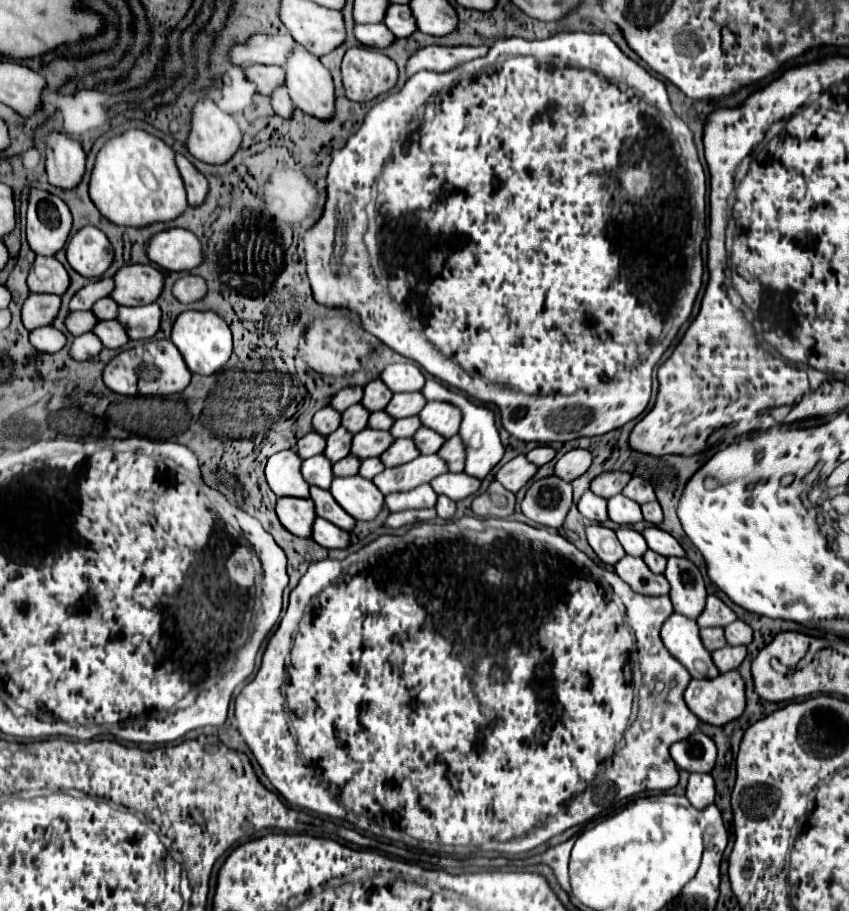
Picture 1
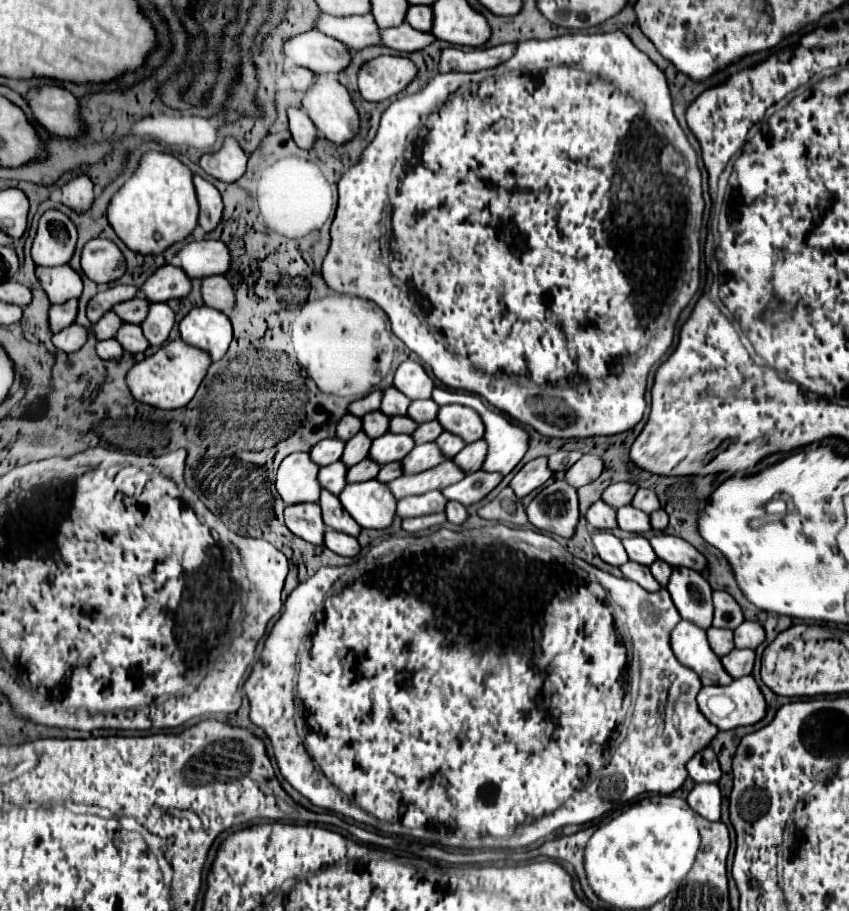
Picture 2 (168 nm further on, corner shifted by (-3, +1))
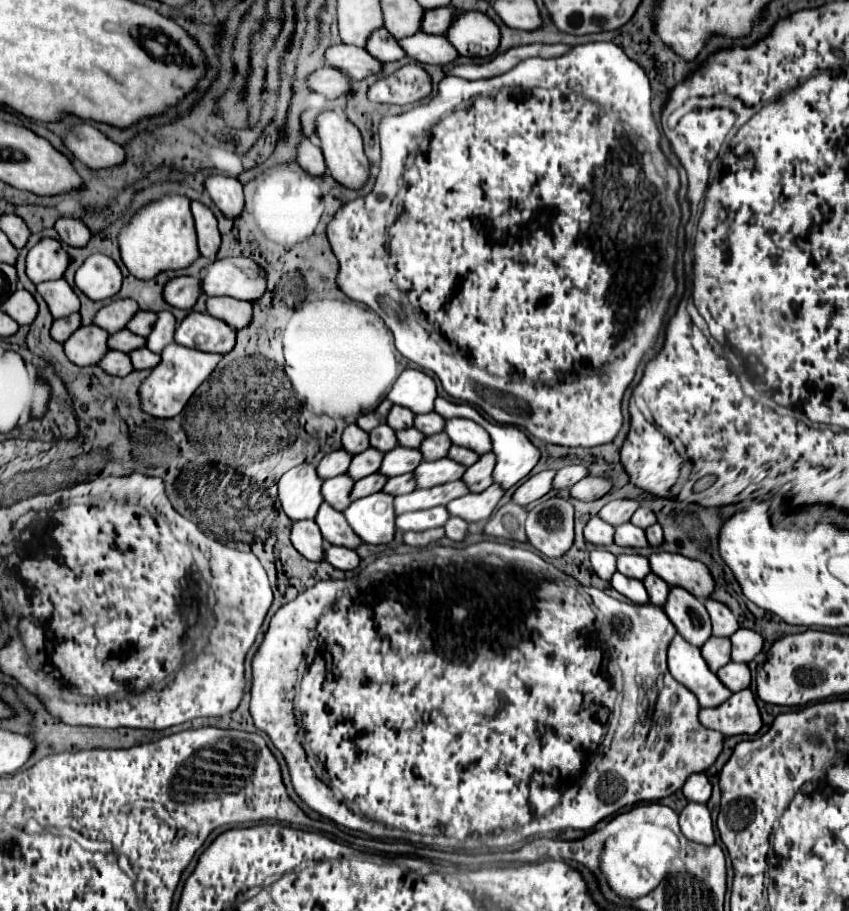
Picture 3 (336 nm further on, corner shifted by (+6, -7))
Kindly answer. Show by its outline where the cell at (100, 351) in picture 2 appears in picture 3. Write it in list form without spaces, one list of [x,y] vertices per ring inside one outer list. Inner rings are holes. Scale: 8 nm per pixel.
[[[111,351],[111,353],[107,353],[107,355],[101,359],[99,367],[101,367],[105,373],[117,375],[117,377],[125,377],[125,375],[129,375],[129,373],[133,371],[131,357],[125,355],[125,353],[121,353],[121,351]]]

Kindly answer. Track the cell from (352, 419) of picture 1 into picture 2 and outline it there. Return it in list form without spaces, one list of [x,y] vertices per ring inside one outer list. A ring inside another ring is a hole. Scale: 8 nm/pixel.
[[[370,411],[370,413],[366,413],[366,415],[362,417],[362,431],[364,431],[368,437],[372,437],[372,439],[384,435],[384,433],[388,431],[388,417],[386,417],[384,413],[380,413],[380,411]]]

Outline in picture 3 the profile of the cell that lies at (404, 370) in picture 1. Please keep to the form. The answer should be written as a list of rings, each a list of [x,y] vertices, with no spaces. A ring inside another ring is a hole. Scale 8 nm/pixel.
[[[405,369],[389,391],[387,399],[395,405],[409,407],[413,413],[429,413],[433,411],[433,401],[437,399],[435,381],[417,369]]]

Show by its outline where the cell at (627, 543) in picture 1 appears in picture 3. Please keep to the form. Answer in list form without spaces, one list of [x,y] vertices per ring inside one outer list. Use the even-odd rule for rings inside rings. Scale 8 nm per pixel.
[[[619,555],[617,557],[617,571],[627,575],[627,577],[633,577],[633,579],[645,579],[649,573],[651,573],[651,567],[649,567],[649,559],[647,557],[641,557],[641,555]]]

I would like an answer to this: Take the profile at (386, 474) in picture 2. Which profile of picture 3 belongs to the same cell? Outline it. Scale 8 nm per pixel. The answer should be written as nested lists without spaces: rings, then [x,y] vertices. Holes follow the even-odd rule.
[[[405,473],[405,475],[399,475],[399,477],[391,477],[387,481],[387,485],[383,487],[385,493],[389,495],[401,495],[401,493],[411,493],[415,489],[415,481],[413,481],[413,473]]]

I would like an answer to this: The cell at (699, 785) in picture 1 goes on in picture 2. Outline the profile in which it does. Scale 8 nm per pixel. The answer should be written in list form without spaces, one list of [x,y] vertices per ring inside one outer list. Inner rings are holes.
[[[696,783],[688,795],[688,805],[710,821],[720,819],[720,789],[716,783]]]

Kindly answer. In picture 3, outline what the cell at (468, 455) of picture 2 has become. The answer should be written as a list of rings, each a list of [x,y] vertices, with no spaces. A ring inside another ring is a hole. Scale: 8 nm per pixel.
[[[485,453],[485,455],[481,455],[481,459],[475,465],[467,467],[463,481],[467,483],[471,493],[481,493],[489,485],[493,485],[493,465],[495,465],[493,453]]]

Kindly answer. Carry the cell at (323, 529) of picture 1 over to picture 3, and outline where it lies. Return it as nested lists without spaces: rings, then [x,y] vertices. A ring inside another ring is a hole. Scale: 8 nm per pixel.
[[[327,547],[325,551],[325,561],[329,561],[333,567],[341,569],[341,571],[353,571],[359,567],[359,555],[353,549],[347,547]]]

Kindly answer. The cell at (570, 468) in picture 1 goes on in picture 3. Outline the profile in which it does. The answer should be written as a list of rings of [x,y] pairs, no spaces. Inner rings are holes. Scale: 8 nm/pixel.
[[[585,477],[583,481],[579,481],[577,485],[573,485],[569,491],[571,491],[571,497],[575,499],[581,499],[581,501],[593,501],[593,499],[599,499],[599,497],[605,497],[609,491],[611,491],[611,481],[609,479],[603,479],[603,477]]]

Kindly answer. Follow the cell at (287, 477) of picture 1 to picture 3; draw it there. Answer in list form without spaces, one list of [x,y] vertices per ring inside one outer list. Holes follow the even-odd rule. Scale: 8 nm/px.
[[[311,463],[297,465],[279,479],[279,499],[291,521],[315,519],[317,509],[323,503],[321,485],[323,479]]]

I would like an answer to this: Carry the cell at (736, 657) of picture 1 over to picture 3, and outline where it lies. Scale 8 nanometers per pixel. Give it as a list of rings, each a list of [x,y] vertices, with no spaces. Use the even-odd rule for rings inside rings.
[[[727,663],[717,671],[717,677],[735,693],[751,685],[751,671],[745,663]]]

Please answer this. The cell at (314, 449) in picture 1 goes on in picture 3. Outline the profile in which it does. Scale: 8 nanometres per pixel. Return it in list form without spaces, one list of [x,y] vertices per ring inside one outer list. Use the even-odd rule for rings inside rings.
[[[345,449],[333,451],[333,453],[329,453],[329,455],[325,455],[321,459],[321,463],[317,465],[317,473],[319,473],[321,479],[343,475],[343,473],[347,473],[351,459],[353,459],[353,455],[351,453],[345,453]]]

